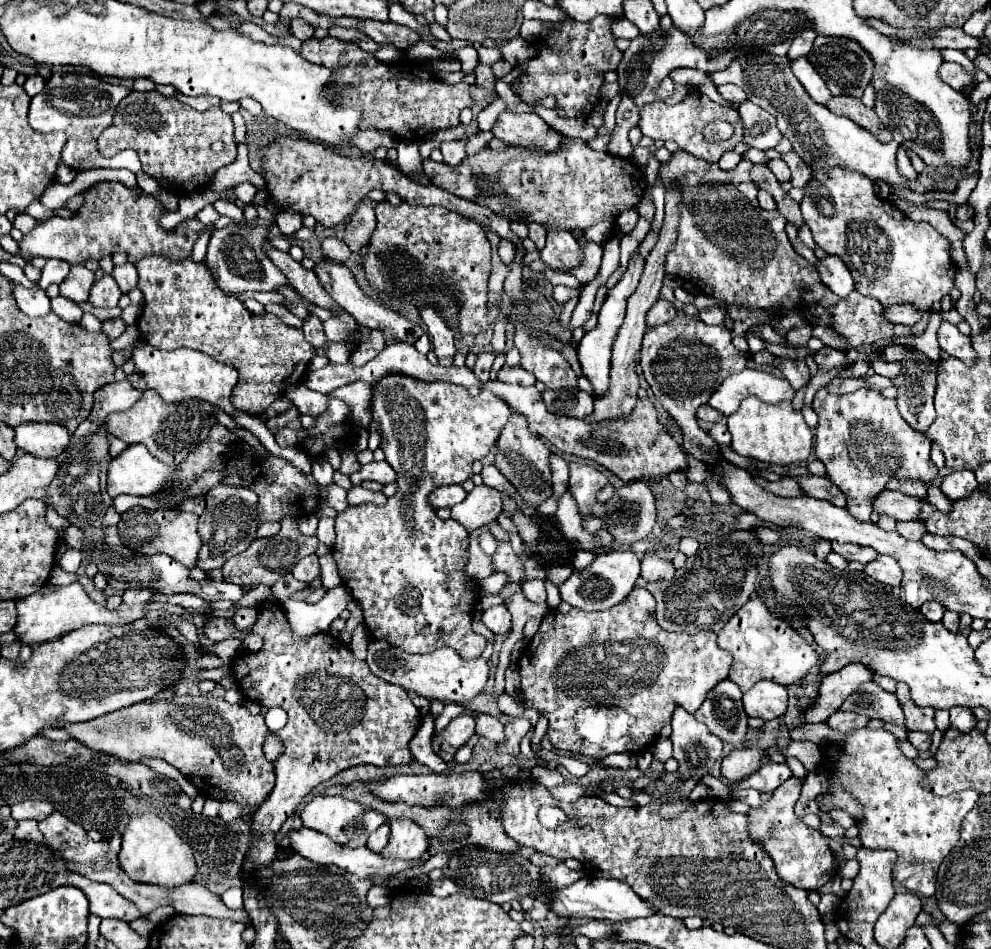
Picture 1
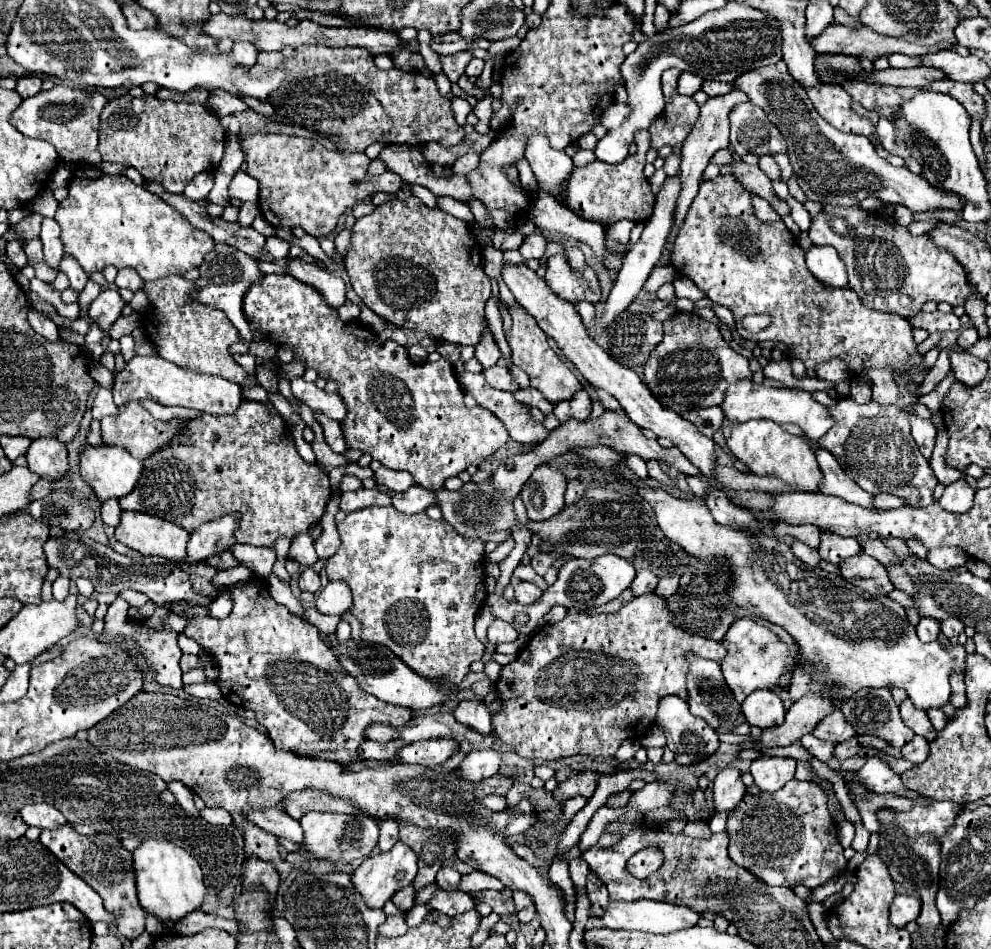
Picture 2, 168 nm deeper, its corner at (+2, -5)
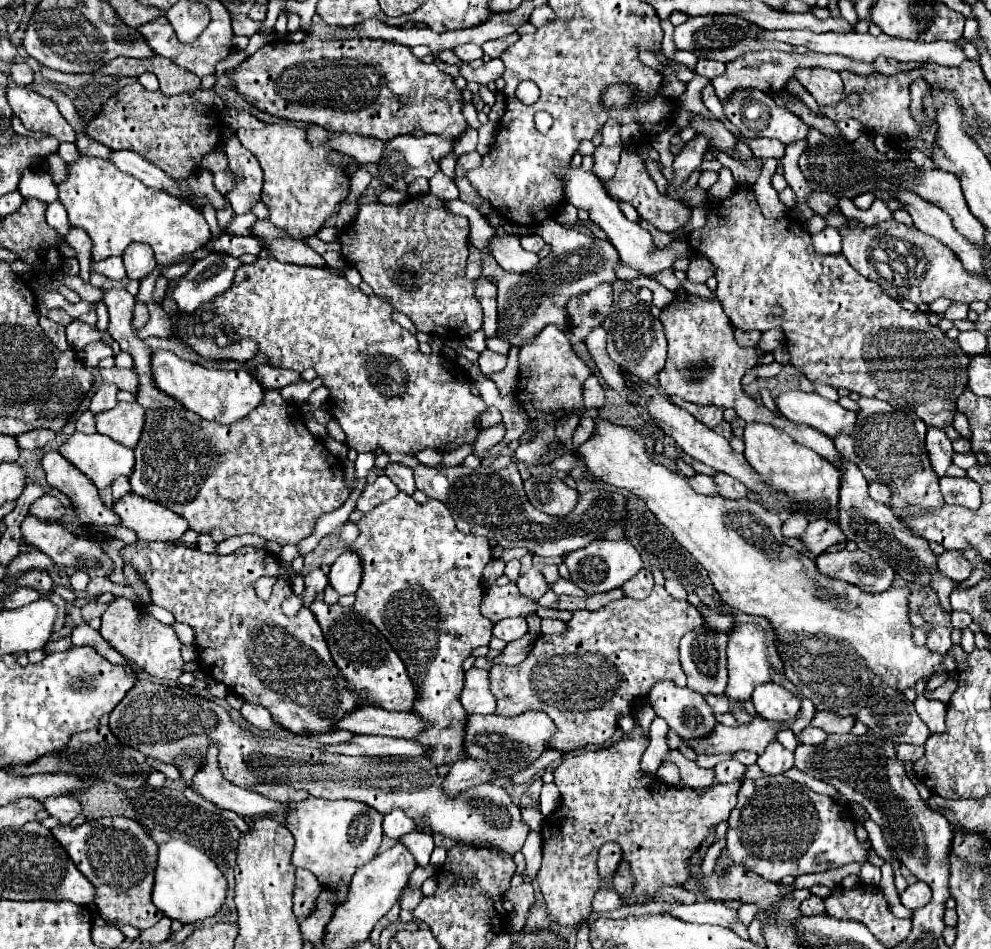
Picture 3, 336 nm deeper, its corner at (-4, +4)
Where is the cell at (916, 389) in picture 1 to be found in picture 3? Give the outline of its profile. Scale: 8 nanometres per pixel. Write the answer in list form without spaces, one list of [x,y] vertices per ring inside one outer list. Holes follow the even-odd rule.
[[[929,428],[927,430],[927,454],[929,454],[929,462],[935,470],[935,474],[939,478],[945,476],[947,468],[951,466],[951,456],[953,456],[953,446],[951,440],[947,438],[947,434],[939,428]]]

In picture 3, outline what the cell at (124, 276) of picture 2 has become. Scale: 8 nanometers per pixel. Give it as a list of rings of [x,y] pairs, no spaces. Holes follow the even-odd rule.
[[[145,244],[127,246],[127,250],[123,254],[123,262],[127,268],[127,276],[133,280],[143,280],[157,266],[157,262],[153,258],[153,250],[149,250],[149,246],[145,246]]]

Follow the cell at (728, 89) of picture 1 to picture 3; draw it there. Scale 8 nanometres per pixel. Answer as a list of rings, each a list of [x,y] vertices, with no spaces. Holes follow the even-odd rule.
[[[699,58],[697,66],[695,66],[695,72],[701,74],[701,76],[707,76],[707,78],[715,78],[715,76],[725,72],[725,64],[713,62],[713,60],[707,60],[707,58]]]

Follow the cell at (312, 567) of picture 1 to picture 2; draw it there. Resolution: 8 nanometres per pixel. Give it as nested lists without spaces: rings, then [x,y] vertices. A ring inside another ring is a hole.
[[[309,567],[309,569],[305,569],[305,571],[299,575],[299,587],[301,587],[301,591],[317,593],[317,591],[321,589],[321,579],[319,579],[319,575]]]

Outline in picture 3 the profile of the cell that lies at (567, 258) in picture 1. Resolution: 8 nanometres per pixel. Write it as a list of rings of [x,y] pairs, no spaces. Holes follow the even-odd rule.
[[[601,284],[595,290],[581,294],[577,298],[573,298],[573,302],[567,304],[567,312],[571,316],[573,328],[579,330],[575,334],[577,340],[585,340],[587,334],[583,334],[583,332],[591,332],[603,324],[603,320],[609,314],[611,302],[613,302],[611,286]]]

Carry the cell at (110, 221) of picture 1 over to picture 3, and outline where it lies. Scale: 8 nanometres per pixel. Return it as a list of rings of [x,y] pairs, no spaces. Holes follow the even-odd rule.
[[[81,156],[67,164],[67,178],[57,188],[71,226],[79,226],[91,236],[93,260],[121,256],[129,244],[143,242],[155,250],[157,264],[173,264],[211,240],[211,230],[199,210],[167,192],[145,186],[131,174],[123,174],[105,158]]]

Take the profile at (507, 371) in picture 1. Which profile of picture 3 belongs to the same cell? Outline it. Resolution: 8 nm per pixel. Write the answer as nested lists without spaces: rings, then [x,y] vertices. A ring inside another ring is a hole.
[[[483,350],[481,356],[479,356],[479,360],[477,360],[477,364],[479,364],[481,372],[483,372],[485,376],[489,376],[489,374],[493,374],[493,372],[501,372],[501,370],[505,368],[505,364],[507,364],[507,356],[495,354],[495,352],[491,352],[491,350]]]

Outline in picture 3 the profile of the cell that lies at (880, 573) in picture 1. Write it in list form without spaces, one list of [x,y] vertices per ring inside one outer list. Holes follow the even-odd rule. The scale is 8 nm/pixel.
[[[841,550],[841,552],[823,552],[815,558],[815,566],[821,574],[829,576],[829,578],[835,578],[835,580],[843,580],[843,582],[849,582],[853,586],[859,586],[861,590],[865,592],[885,592],[891,582],[893,582],[893,568],[881,560],[881,558],[871,558],[869,554],[865,554],[863,550],[855,550],[855,552],[849,552],[849,550]]]

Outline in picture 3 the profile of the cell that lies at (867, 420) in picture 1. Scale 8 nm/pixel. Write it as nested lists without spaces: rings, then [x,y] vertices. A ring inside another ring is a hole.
[[[859,398],[859,418],[853,436],[837,436],[837,452],[859,466],[863,476],[873,482],[883,482],[891,488],[893,500],[891,510],[899,514],[903,508],[917,508],[925,512],[937,512],[943,506],[943,496],[939,492],[939,478],[935,476],[929,456],[925,450],[927,426],[917,414],[893,408],[891,404],[877,398]]]

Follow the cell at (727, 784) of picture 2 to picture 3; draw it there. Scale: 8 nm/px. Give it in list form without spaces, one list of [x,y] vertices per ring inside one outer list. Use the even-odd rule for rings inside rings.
[[[635,724],[633,734],[625,734],[617,744],[603,750],[573,752],[553,770],[561,804],[543,820],[543,864],[537,874],[553,922],[563,926],[579,924],[593,912],[591,902],[597,890],[603,884],[613,888],[613,876],[603,882],[597,870],[599,850],[605,842],[619,844],[621,862],[629,862],[633,870],[633,894],[621,898],[621,902],[637,904],[655,896],[661,888],[683,886],[691,878],[689,862],[693,854],[709,830],[725,822],[735,808],[739,780],[715,784],[703,794],[695,794],[687,786],[669,786],[659,776],[641,770],[645,744],[649,744],[649,736]]]

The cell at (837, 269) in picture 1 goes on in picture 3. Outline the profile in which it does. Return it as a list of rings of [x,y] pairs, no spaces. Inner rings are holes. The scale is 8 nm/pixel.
[[[825,226],[821,232],[811,234],[815,252],[819,254],[839,254],[841,252],[841,234],[833,226]]]

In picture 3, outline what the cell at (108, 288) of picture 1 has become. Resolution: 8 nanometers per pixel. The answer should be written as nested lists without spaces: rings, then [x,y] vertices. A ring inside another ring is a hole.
[[[113,288],[113,290],[105,290],[103,302],[105,302],[107,310],[109,310],[109,328],[107,328],[107,332],[111,334],[113,340],[119,342],[121,350],[123,350],[123,352],[129,352],[129,354],[133,356],[133,360],[135,360],[133,370],[139,374],[139,388],[137,388],[135,400],[145,408],[145,426],[143,426],[143,434],[141,434],[141,438],[139,438],[139,442],[137,442],[137,446],[135,446],[135,470],[133,470],[133,474],[131,474],[131,478],[129,478],[135,494],[139,494],[139,496],[143,496],[143,498],[149,498],[149,500],[153,500],[153,502],[159,502],[161,506],[165,506],[165,508],[177,512],[179,516],[183,516],[183,518],[189,522],[189,528],[191,528],[191,530],[209,534],[215,542],[221,542],[221,540],[231,538],[231,536],[241,536],[241,534],[257,534],[257,536],[261,536],[261,538],[265,538],[265,540],[279,542],[281,546],[285,546],[285,544],[297,544],[299,540],[311,536],[313,530],[315,530],[315,522],[317,522],[323,514],[333,512],[333,510],[337,510],[337,508],[341,508],[341,506],[345,504],[345,500],[349,498],[349,488],[347,488],[345,476],[343,476],[343,462],[341,462],[339,458],[335,458],[333,454],[329,454],[329,450],[323,446],[323,442],[317,440],[317,438],[307,430],[307,426],[305,426],[305,422],[303,422],[303,418],[301,418],[301,410],[299,410],[299,414],[297,414],[297,410],[295,410],[293,406],[289,408],[289,404],[281,398],[281,394],[279,394],[277,390],[269,390],[269,392],[265,392],[263,402],[253,410],[253,414],[247,414],[243,420],[239,420],[239,422],[235,422],[235,424],[231,424],[231,426],[223,426],[223,424],[209,422],[209,420],[201,418],[199,414],[195,414],[195,412],[191,412],[191,410],[187,410],[187,408],[183,408],[181,402],[177,402],[175,398],[171,398],[169,394],[165,394],[163,390],[157,390],[157,388],[153,386],[153,378],[151,378],[151,354],[153,354],[153,350],[151,350],[145,342],[141,342],[141,340],[137,338],[135,328],[133,328],[133,324],[131,324],[131,320],[133,320],[135,296],[131,296],[125,288]]]

